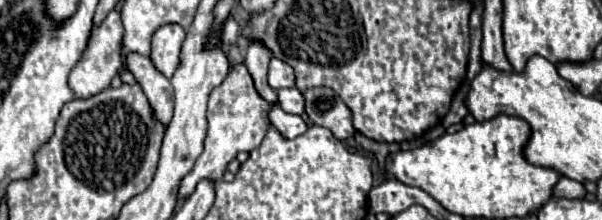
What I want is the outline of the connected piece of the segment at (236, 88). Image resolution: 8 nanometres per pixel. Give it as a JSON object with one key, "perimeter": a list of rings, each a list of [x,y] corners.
{"perimeter":[[[235,64],[229,76],[223,80],[219,88],[215,88],[209,96],[209,110],[207,110],[207,136],[205,148],[201,156],[195,160],[193,170],[183,178],[179,186],[179,198],[187,198],[193,194],[195,184],[201,178],[221,180],[225,166],[235,158],[237,152],[251,152],[259,142],[265,138],[269,128],[269,110],[275,108],[277,102],[267,102],[253,86],[253,78],[245,64]]]}

